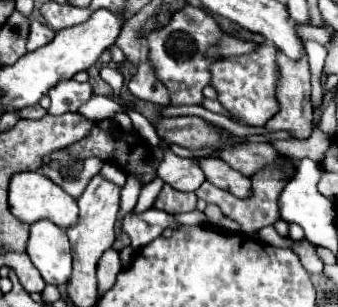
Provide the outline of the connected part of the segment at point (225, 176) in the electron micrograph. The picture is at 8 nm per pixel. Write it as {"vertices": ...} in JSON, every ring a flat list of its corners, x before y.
{"vertices":[[201,159,201,169,209,183,219,189,233,193,239,199,247,199,251,195,251,179,243,173,235,171,221,159]]}

